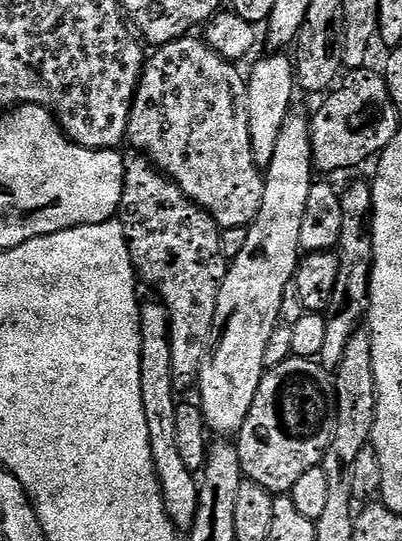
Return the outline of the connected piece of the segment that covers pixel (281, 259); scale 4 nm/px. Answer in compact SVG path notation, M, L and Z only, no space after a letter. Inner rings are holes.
M298 113L290 114L283 125L283 133L279 133L279 142L275 148L275 157L271 157L271 165L264 172L265 192L263 205L257 214L257 220L249 227L247 245L243 245L243 253L235 257L228 264L225 280L219 289L217 298L217 312L215 313L214 328L217 332L215 342L205 360L205 367L201 371L199 388L201 399L199 406L205 414L205 424L210 432L221 437L229 437L241 430L243 421L251 409L251 401L255 401L255 393L259 389L259 381L267 370L263 361L263 353L267 353L267 341L271 333L279 326L281 318L281 302L287 285L294 282L301 242L299 228L303 225L303 213L307 209L307 195L311 193L315 182L315 168L313 165L313 146L311 145L311 123Z

